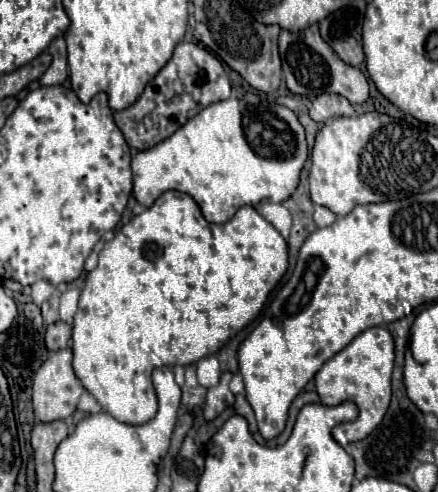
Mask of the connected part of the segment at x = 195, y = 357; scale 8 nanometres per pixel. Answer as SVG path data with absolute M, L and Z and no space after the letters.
M181 191L163 193L149 209L145 209L141 215L135 215L129 223L125 223L115 233L115 237L111 241L105 243L105 247L99 253L97 267L87 275L85 287L83 287L81 297L79 297L79 311L75 313L75 323L73 323L73 369L75 369L75 375L81 379L85 389L99 401L103 411L107 411L109 415L113 415L121 423L143 425L143 423L151 421L155 417L155 413L157 413L157 395L155 395L153 383L151 383L153 369L155 367L175 367L175 365L185 365L187 367L187 365L193 365L197 361L201 361L209 353L219 351L233 335L237 335L243 327L247 327L261 313L269 293L281 281L287 267L289 267L287 241L253 207L245 205L227 223L213 225L213 223L207 223L203 219L197 203L189 195L185 195Z

